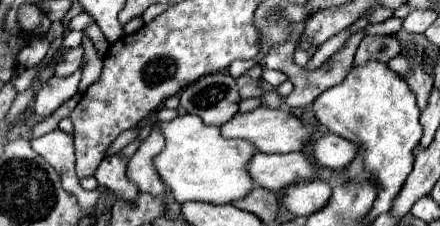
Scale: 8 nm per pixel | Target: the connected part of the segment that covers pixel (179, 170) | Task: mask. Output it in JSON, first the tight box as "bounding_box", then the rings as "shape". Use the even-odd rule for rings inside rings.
{"bounding_box":[154,113,256,205],"shape":[[[190,113],[182,115],[182,117],[176,117],[170,123],[160,123],[158,129],[164,133],[166,145],[154,157],[154,165],[156,165],[156,171],[158,171],[160,179],[164,181],[166,189],[174,195],[174,199],[178,203],[206,201],[206,203],[224,205],[224,203],[232,203],[234,199],[242,199],[252,189],[252,179],[250,179],[248,171],[246,171],[246,163],[256,153],[256,149],[248,141],[224,139],[224,137],[220,137],[220,129],[218,127],[204,125],[204,121],[200,121],[200,117],[190,115]]]}

